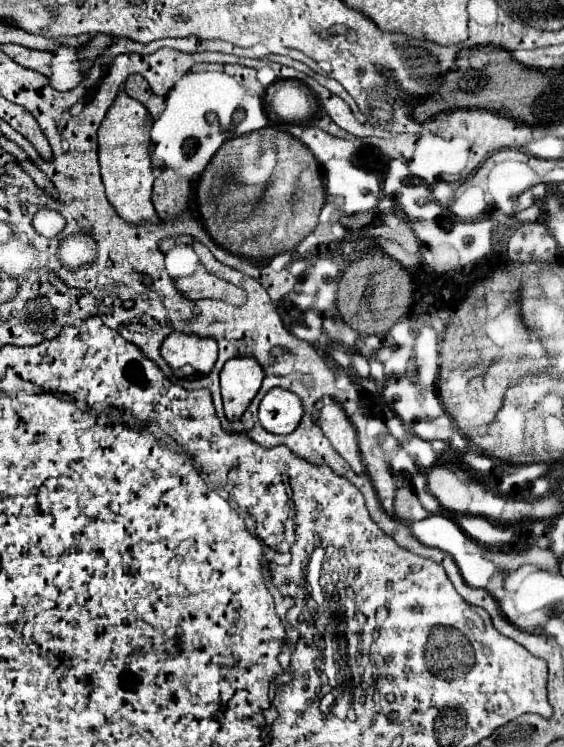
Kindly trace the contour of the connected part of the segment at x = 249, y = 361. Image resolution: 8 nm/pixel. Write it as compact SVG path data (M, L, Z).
M232 357L220 371L224 411L230 421L242 417L254 395L260 391L264 369L252 357Z

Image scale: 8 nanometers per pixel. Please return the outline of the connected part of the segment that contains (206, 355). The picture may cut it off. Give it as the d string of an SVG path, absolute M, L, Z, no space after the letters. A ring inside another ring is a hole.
M172 333L162 343L160 353L178 377L186 377L190 373L208 375L218 359L218 343L216 339L192 333Z

